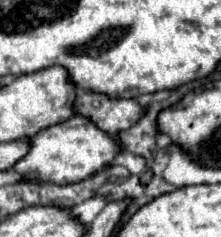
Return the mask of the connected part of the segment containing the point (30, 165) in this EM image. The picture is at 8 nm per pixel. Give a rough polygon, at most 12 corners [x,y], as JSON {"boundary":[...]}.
{"boundary":[[86,116],[38,132],[16,172],[82,182],[120,154]]}

